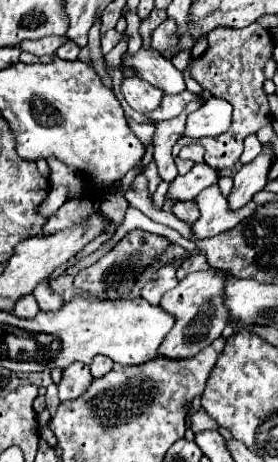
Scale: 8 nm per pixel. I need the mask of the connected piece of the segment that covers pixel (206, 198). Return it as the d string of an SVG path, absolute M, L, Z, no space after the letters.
M211 185L211 189L205 189L203 193L199 193L199 197L195 197L195 203L199 207L201 217L197 223L193 223L191 235L199 241L207 237L215 237L225 229L233 229L239 221L243 221L257 209L257 205L251 201L243 209L231 211L227 207L227 199L219 191L219 185Z

